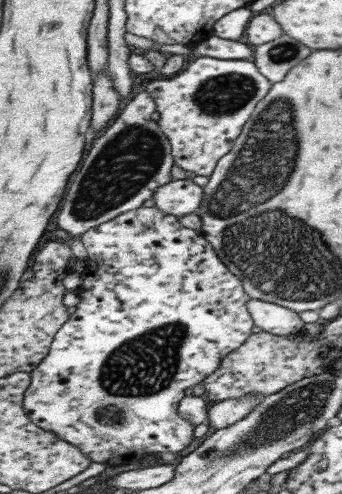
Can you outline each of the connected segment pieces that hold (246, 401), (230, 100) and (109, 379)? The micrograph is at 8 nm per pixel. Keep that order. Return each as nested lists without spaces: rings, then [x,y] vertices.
[[[263,393],[247,395],[241,398],[227,399],[215,403],[208,412],[209,425],[215,430],[227,428],[243,420],[258,404],[263,402]]]
[[[202,56],[190,60],[188,67],[170,78],[157,78],[146,85],[146,90],[153,95],[160,113],[159,124],[172,144],[173,158],[176,165],[197,175],[210,178],[217,163],[233,150],[237,138],[256,110],[255,106],[267,96],[273,82],[260,71],[253,59],[221,60]]]
[[[156,206],[125,212],[101,226],[90,229],[80,239],[87,252],[83,283],[77,291],[80,303],[68,322],[57,332],[49,354],[33,371],[33,384],[25,394],[25,408],[29,417],[39,427],[57,433],[63,440],[77,445],[91,460],[106,466],[137,463],[149,456],[167,452],[178,456],[195,440],[195,425],[180,415],[180,402],[185,398],[187,388],[202,384],[204,379],[219,370],[224,358],[247,343],[256,325],[248,308],[252,296],[245,292],[244,282],[231,272],[208,238],[185,226],[179,217],[162,212]]]

